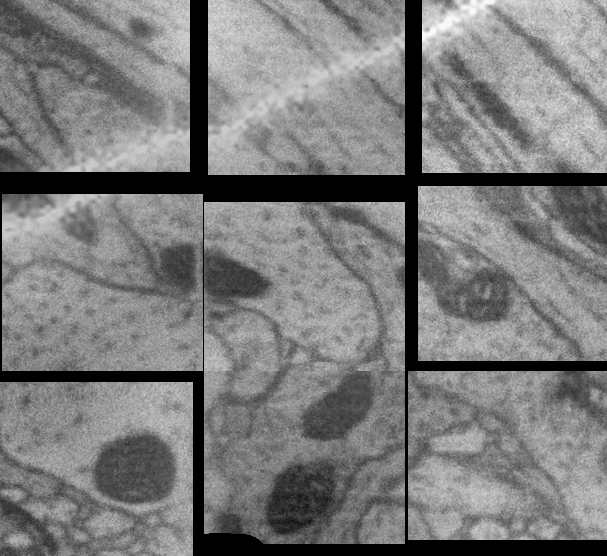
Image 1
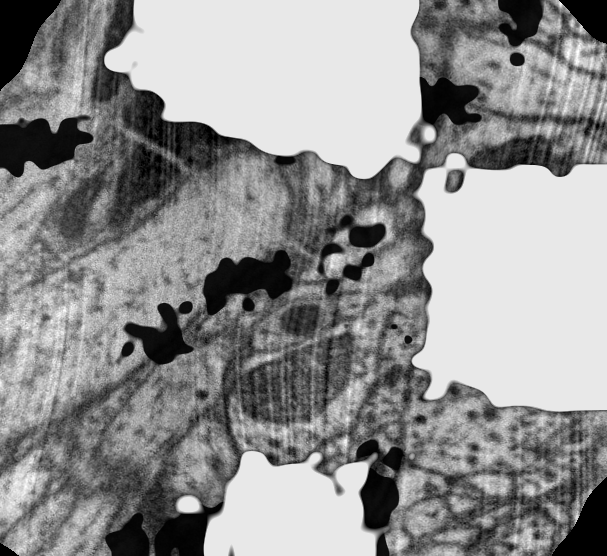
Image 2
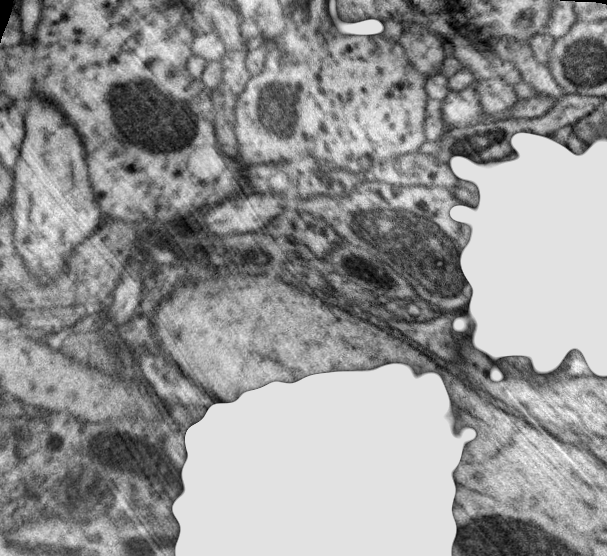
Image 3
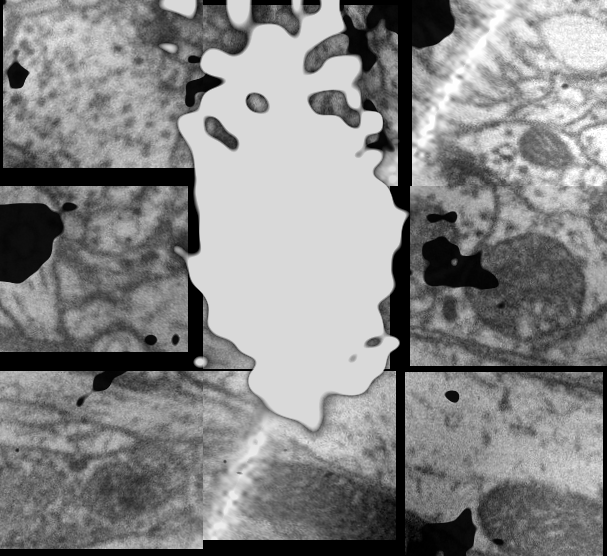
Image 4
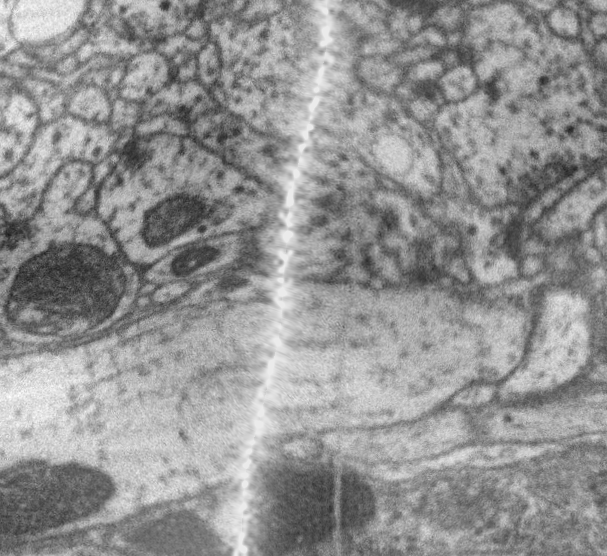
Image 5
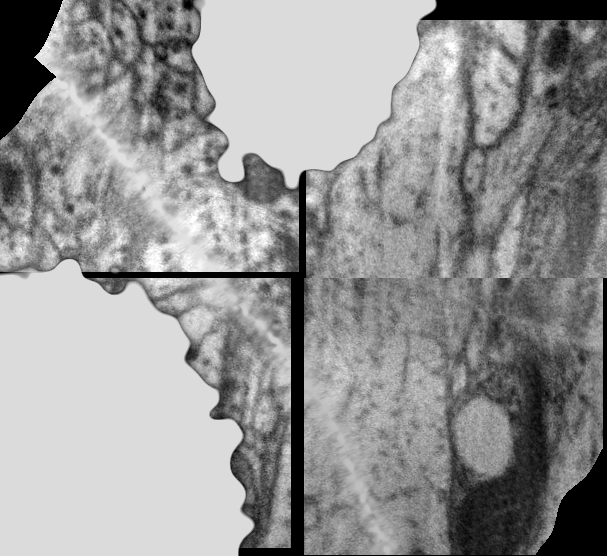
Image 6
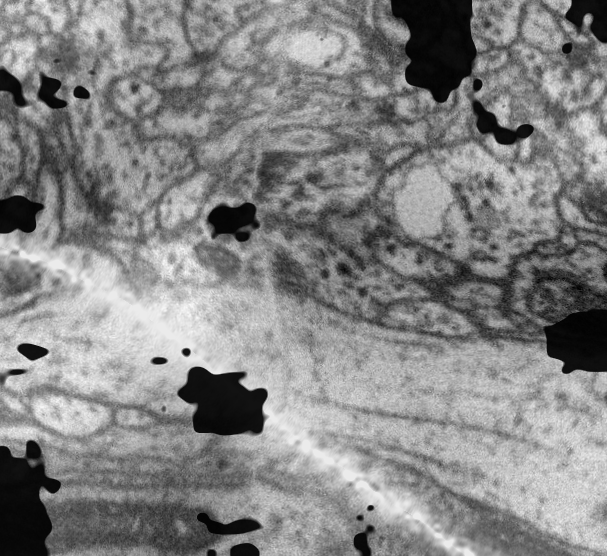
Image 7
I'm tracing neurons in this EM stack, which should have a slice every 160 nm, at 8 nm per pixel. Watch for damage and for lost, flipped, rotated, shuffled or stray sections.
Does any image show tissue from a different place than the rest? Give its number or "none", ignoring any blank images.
1

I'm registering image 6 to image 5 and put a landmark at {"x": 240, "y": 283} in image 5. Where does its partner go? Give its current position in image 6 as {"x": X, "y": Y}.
{"x": 275, "y": 309}

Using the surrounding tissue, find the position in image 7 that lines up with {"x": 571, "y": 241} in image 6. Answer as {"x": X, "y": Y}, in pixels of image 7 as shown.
{"x": 147, "y": 526}

